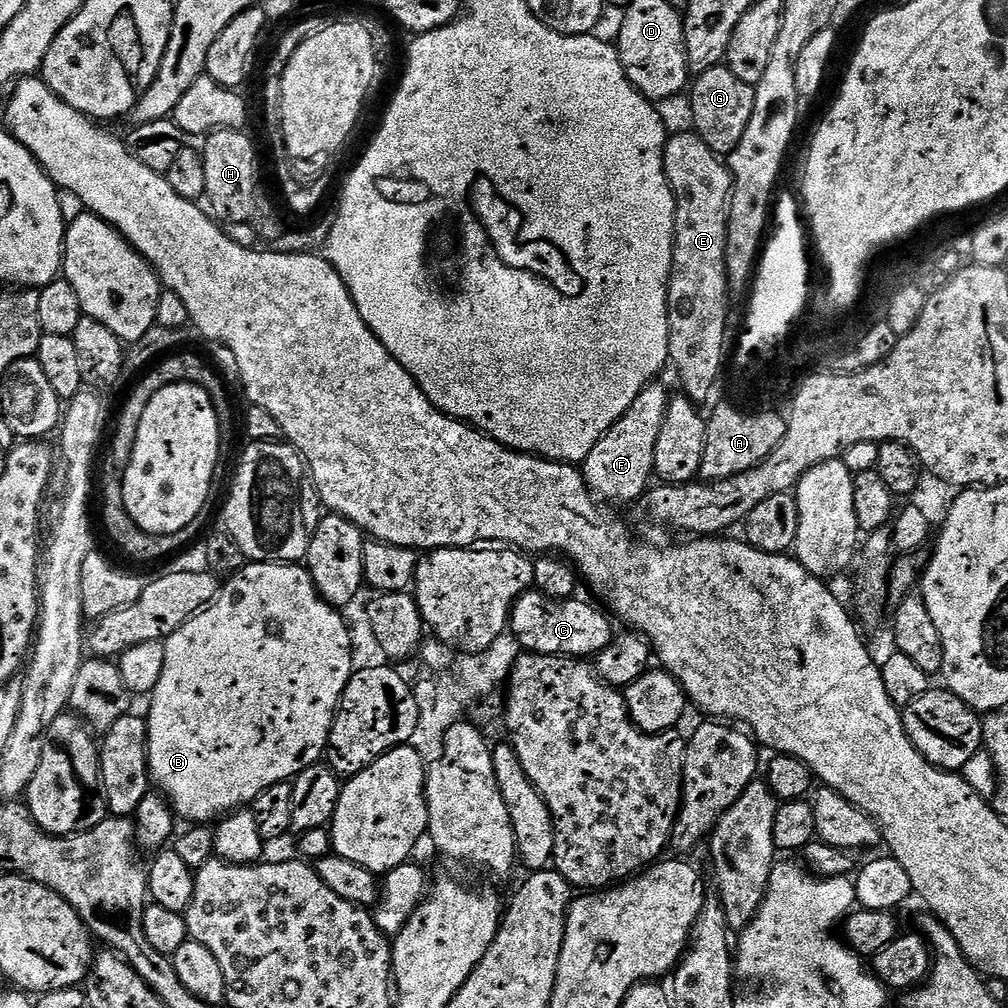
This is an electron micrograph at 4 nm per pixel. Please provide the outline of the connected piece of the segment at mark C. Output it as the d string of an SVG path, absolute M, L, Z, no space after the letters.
M529 590L512 606L510 632L520 641L521 649L532 654L569 658L599 657L612 645L612 624L594 605L580 599L551 600L540 592Z

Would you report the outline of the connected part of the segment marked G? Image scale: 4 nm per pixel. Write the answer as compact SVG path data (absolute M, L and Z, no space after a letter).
M717 66L699 73L691 85L691 92L696 135L701 136L706 146L717 154L735 152L738 142L742 142L742 134L746 134L746 126L750 126L750 114L754 114L755 87L742 82L742 78L737 78L726 66Z

